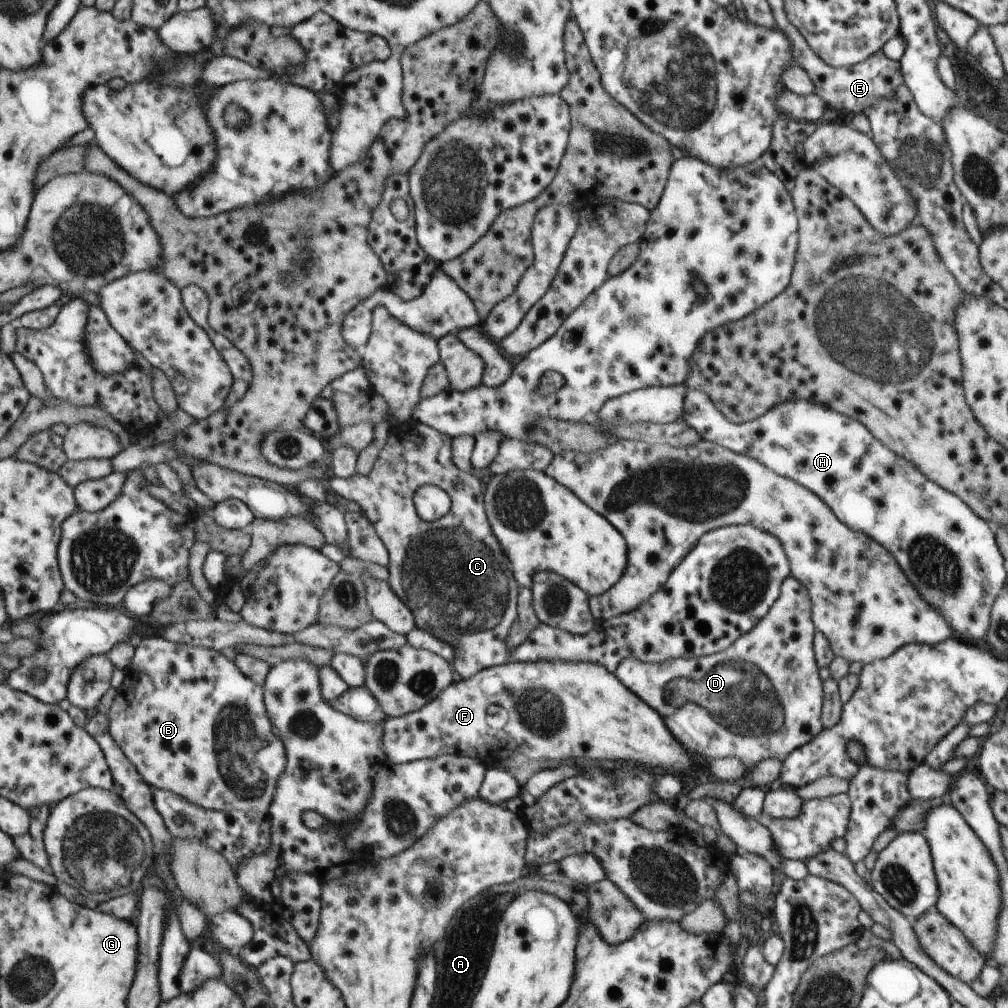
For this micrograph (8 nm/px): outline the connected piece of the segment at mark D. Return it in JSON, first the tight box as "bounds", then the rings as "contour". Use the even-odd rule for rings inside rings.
{"bounds":[615,575,822,771],"contour":[[[790,575],[784,579],[781,584],[780,596],[774,602],[772,608],[766,613],[763,620],[751,630],[750,633],[743,634],[739,638],[740,642],[736,641],[736,646],[720,652],[720,654],[712,654],[708,658],[675,658],[671,661],[658,663],[647,663],[637,658],[624,658],[616,669],[615,674],[627,686],[628,690],[639,695],[649,707],[655,708],[666,721],[667,726],[671,729],[672,734],[686,747],[691,754],[700,754],[700,761],[703,759],[712,760],[714,758],[730,758],[735,757],[740,760],[748,771],[755,769],[760,762],[766,761],[769,758],[778,760],[786,760],[792,752],[800,747],[803,747],[807,742],[810,742],[814,737],[822,732],[822,722],[820,722],[820,708],[822,708],[822,680],[818,678],[818,660],[815,658],[815,626],[811,618],[811,600],[807,591],[807,587]]]}

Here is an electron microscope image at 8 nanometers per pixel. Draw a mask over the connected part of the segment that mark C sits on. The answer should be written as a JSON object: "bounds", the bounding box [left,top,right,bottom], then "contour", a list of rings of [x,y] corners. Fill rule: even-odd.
{"bounds":[330,418,520,679],"contour":[[[411,418],[409,421],[397,423],[395,426],[390,427],[387,442],[380,450],[378,458],[376,458],[369,474],[362,475],[358,473],[356,476],[352,476],[352,478],[333,476],[330,482],[330,488],[349,501],[358,502],[362,509],[361,512],[370,520],[370,524],[374,524],[376,534],[380,536],[380,540],[384,542],[384,546],[386,546],[386,550],[389,552],[389,563],[387,566],[389,579],[387,582],[391,584],[391,588],[395,594],[414,612],[416,627],[433,634],[440,640],[444,640],[444,642],[447,642],[454,648],[452,666],[455,666],[456,674],[460,674],[462,679],[468,679],[474,677],[481,670],[491,669],[494,666],[503,665],[506,662],[514,660],[511,648],[507,645],[506,636],[508,636],[508,632],[511,630],[512,623],[516,621],[516,601],[520,586],[516,582],[514,572],[511,570],[510,559],[507,557],[507,553],[503,550],[502,544],[499,542],[499,538],[491,526],[487,508],[482,504],[482,488],[480,488],[480,482],[478,482],[478,478],[472,476],[472,471],[460,472],[456,468],[454,458],[452,457],[453,443],[454,440],[450,435],[442,434],[435,428],[421,423],[419,419]],[[426,485],[434,485],[445,490],[451,498],[450,512],[434,522],[421,519],[414,502],[415,494]]]}

